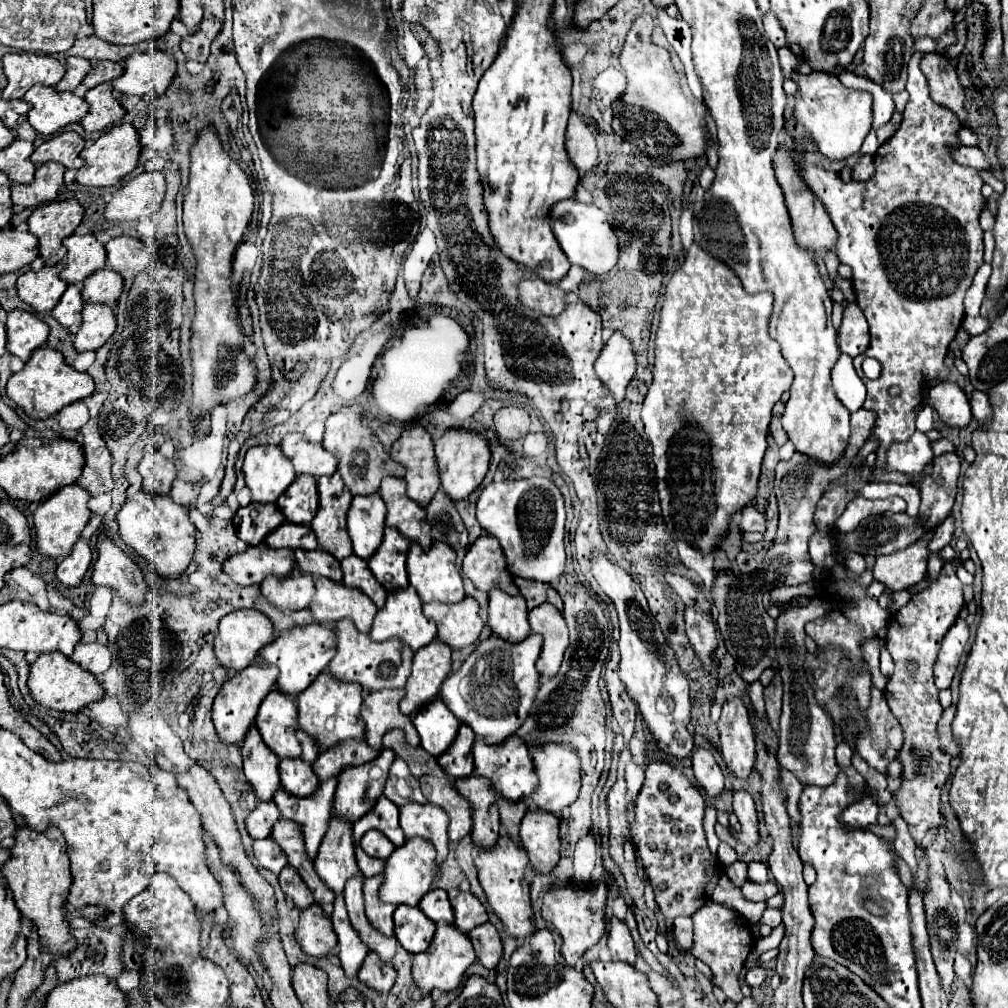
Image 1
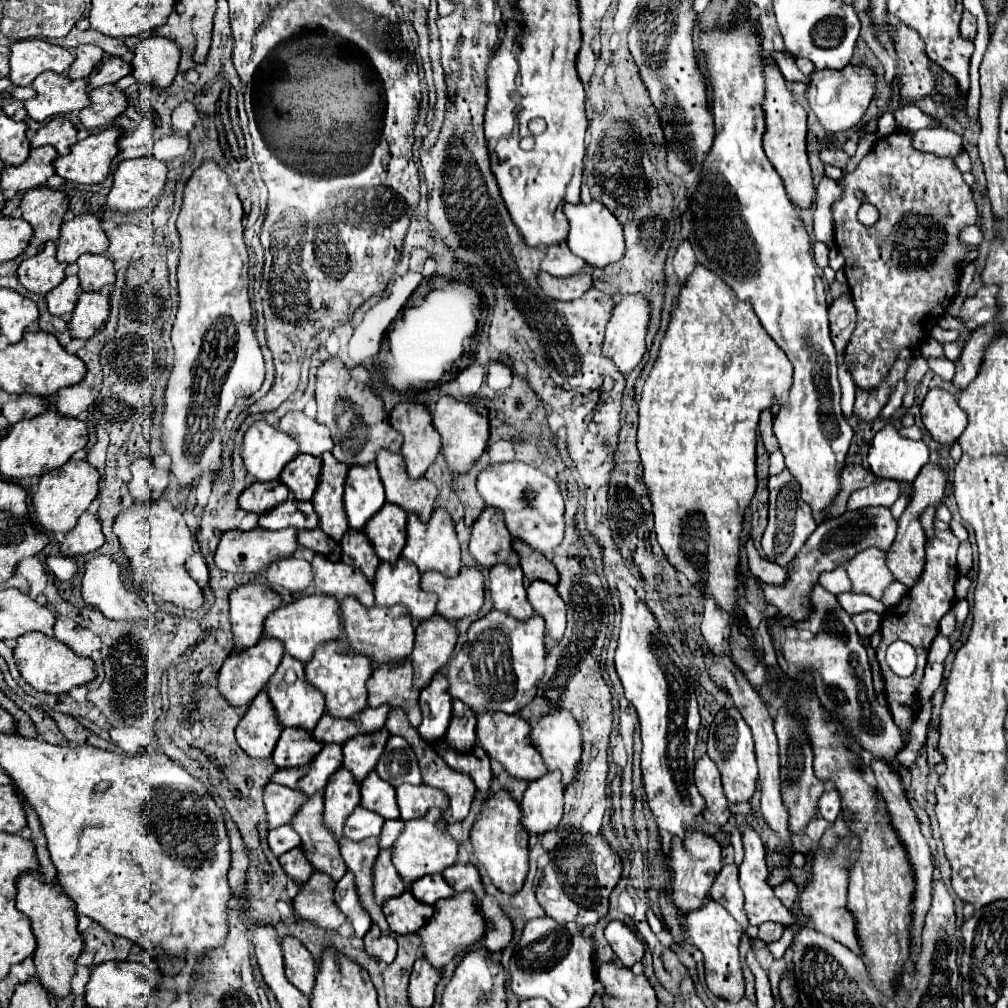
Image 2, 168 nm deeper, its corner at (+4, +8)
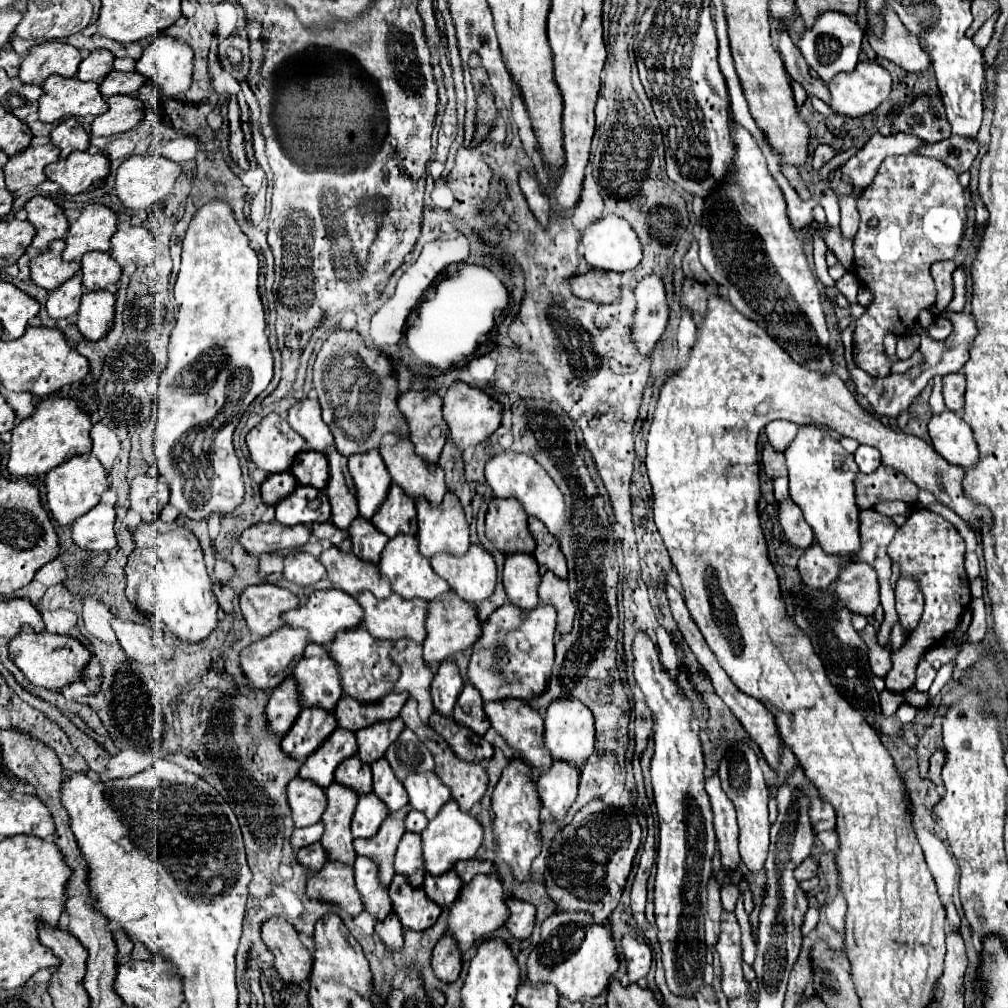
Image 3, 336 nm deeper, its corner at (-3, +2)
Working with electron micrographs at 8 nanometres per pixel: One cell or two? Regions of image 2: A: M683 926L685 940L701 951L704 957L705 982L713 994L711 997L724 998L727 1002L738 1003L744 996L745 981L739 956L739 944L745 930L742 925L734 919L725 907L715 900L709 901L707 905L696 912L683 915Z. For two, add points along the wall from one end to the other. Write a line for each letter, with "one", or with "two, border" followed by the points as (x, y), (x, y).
A: one

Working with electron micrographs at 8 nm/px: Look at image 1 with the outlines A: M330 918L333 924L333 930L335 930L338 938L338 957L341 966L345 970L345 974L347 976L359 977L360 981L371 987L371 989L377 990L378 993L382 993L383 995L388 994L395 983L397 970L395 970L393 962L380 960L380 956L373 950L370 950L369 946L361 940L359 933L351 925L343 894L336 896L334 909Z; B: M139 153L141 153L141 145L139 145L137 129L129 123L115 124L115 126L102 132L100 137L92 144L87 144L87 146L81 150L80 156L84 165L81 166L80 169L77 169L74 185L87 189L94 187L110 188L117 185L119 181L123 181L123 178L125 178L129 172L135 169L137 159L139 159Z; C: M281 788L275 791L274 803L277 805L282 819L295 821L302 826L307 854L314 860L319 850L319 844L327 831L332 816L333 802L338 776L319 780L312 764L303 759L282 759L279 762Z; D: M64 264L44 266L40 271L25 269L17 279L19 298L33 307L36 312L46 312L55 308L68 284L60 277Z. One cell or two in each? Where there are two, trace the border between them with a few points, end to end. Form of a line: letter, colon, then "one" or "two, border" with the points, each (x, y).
A: two, border (370, 950), (364, 956), (356, 975)
B: one
C: two, border (320, 780), (314, 791), (308, 796), (292, 795), (284, 788), (281, 788)
D: one

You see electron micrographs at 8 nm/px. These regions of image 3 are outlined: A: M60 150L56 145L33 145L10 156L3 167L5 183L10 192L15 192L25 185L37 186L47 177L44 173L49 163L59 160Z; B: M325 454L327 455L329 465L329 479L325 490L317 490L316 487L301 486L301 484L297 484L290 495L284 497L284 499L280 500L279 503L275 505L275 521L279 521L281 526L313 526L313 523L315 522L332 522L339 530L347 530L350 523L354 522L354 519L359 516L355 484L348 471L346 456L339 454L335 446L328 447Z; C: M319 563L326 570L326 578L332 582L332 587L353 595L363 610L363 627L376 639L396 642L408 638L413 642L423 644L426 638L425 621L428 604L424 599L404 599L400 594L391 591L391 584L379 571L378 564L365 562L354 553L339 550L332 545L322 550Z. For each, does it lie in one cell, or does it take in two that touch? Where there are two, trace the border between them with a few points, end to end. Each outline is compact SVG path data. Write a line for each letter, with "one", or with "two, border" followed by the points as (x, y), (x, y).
A: one
B: two, border (325, 489), (326, 498), (330, 505), (330, 521)
C: two, border (392, 592), (384, 598), (377, 598), (366, 589), (354, 597)

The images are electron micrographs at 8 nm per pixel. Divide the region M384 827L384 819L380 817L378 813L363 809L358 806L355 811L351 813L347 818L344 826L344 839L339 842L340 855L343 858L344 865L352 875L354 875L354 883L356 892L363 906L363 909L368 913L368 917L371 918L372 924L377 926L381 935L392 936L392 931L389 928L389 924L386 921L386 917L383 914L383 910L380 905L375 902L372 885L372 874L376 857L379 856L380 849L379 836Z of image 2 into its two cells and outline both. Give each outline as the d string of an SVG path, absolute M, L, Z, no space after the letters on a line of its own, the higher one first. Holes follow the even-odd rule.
M358 806L347 818L344 826L344 838L353 841L364 841L378 838L384 827L384 819L378 813Z
M344 838L339 842L340 855L344 865L352 875L356 892L363 909L371 918L372 924L377 926L381 935L392 936L392 931L383 914L380 905L375 902L372 885L372 874L376 857L379 856L379 838L364 841L353 841Z

